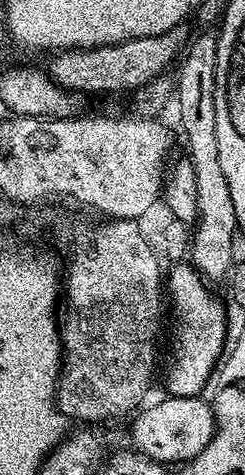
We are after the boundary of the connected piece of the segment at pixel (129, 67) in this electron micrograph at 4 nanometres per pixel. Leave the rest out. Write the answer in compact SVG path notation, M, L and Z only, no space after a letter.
M182 24L162 34L148 34L110 46L93 46L90 50L58 50L47 66L50 78L62 88L82 95L117 94L120 90L134 92L149 81L166 73L168 66L182 57L191 42L188 25Z

